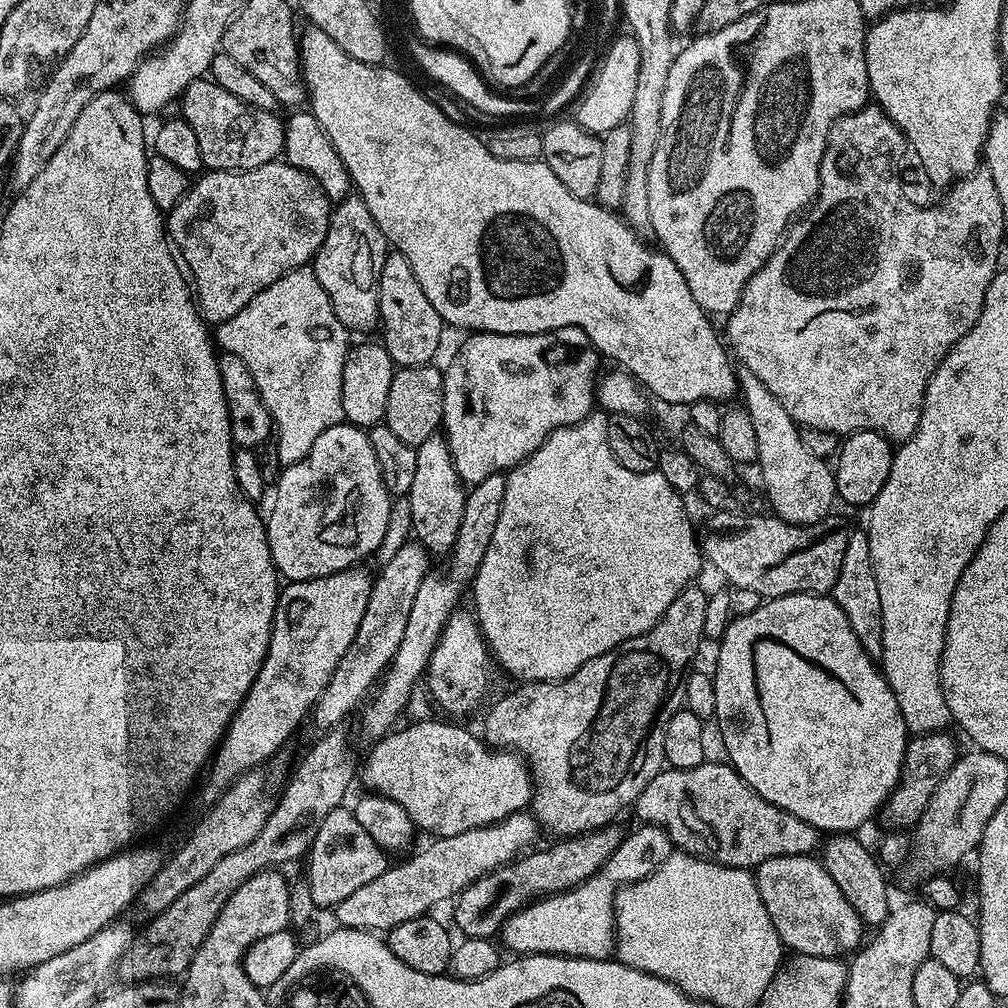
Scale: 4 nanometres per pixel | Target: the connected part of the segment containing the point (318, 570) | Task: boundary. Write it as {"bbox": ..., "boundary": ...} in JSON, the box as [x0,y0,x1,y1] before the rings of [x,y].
{"bbox":[266,422,394,582],"boundary":[[[347,422],[330,426],[330,430],[322,430],[314,446],[310,446],[310,454],[281,471],[274,491],[276,497],[272,500],[272,509],[266,512],[268,541],[277,573],[288,582],[313,580],[357,567],[383,542],[388,523],[392,520],[394,500],[382,482],[382,470],[378,470],[374,446],[370,446],[365,429]]]}

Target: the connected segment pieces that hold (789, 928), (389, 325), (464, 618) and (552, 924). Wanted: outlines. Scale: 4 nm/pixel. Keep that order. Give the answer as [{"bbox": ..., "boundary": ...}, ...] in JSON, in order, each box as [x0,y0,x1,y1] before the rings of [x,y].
[{"bbox":[754,855,866,958],"boundary":[[[815,855],[770,858],[754,869],[754,875],[762,906],[766,906],[766,914],[770,914],[785,949],[802,955],[840,958],[843,952],[852,954],[861,947],[860,935],[866,925],[846,894],[838,890],[838,882],[822,878],[822,864]]]},{"bbox":[379,250,446,368],"boundary":[[[395,250],[389,251],[386,262],[382,262],[379,327],[384,328],[382,343],[393,365],[401,368],[432,364],[446,331],[444,319],[434,306],[430,306],[430,298],[426,298],[422,286],[418,286],[418,278],[414,278],[410,262],[406,262],[403,254]]]},{"bbox":[426,611,492,718],"boundary":[[[464,611],[453,612],[446,622],[426,669],[426,692],[431,703],[435,707],[437,704],[442,711],[449,712],[444,714],[452,718],[460,718],[456,716],[474,711],[483,702],[484,695],[488,692],[488,683],[492,680],[492,668],[488,665],[490,649],[484,639],[484,631],[480,628],[480,621],[471,611]]]},{"bbox":[499,823,674,960],"boundary":[[[641,823],[632,833],[621,839],[618,850],[612,855],[612,859],[606,861],[603,866],[592,876],[570,888],[558,892],[545,894],[532,903],[520,908],[500,929],[499,939],[504,939],[503,947],[509,948],[512,954],[547,954],[550,956],[579,956],[582,960],[606,960],[613,955],[616,946],[616,890],[618,881],[631,882],[641,880],[650,875],[654,870],[666,862],[674,851],[672,839],[664,828],[656,824]]]}]

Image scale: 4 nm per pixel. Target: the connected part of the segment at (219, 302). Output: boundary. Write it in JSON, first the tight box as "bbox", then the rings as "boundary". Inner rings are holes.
{"bbox":[166,158,330,326],"boundary":[[[280,158],[245,172],[208,170],[200,178],[167,213],[166,231],[190,277],[201,316],[215,326],[234,318],[270,282],[278,282],[290,270],[305,267],[315,257],[326,238],[330,201],[312,176]]]}

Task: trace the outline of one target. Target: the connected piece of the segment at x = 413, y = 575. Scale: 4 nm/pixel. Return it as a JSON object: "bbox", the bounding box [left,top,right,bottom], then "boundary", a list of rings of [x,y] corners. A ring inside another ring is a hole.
{"bbox":[310,542,430,730],"boundary":[[[419,542],[411,543],[402,545],[385,562],[384,569],[375,573],[370,602],[366,602],[366,614],[362,614],[358,634],[354,634],[350,650],[342,654],[342,662],[338,662],[330,682],[316,699],[316,706],[310,713],[311,723],[316,723],[320,730],[332,730],[343,725],[340,723],[343,722],[344,715],[373,691],[378,678],[383,677],[385,668],[394,658],[398,642],[402,642],[402,634],[406,631],[406,622],[410,618],[410,606],[414,606],[414,594],[418,594],[418,586],[422,586],[422,578],[430,570],[428,549]]]}

